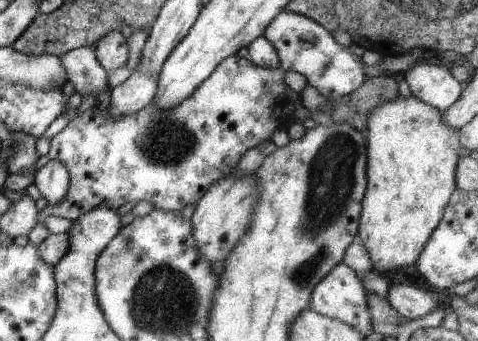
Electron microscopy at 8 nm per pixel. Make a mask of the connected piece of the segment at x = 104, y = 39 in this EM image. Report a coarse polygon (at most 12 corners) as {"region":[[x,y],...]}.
{"region":[[120,31],[97,39],[96,61],[106,70],[125,67],[126,40]]}

